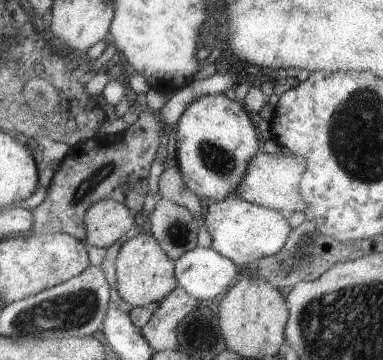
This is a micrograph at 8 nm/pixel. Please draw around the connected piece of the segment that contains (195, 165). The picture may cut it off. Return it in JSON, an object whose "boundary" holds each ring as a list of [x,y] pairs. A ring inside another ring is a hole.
{"boundary":[[[227,94],[208,95],[195,100],[182,115],[177,124],[176,159],[185,183],[191,191],[213,201],[223,201],[236,194],[248,174],[248,170],[260,152],[258,132],[252,122],[253,114],[248,114],[240,102],[228,98]]]}

